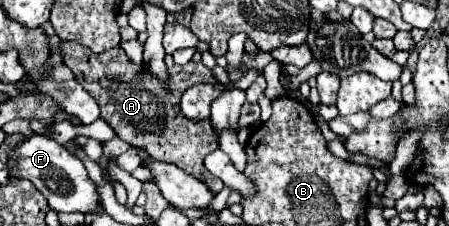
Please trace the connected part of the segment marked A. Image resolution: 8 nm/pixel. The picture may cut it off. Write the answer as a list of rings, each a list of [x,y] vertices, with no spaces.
[[[62,42],[58,46],[64,64],[74,72],[78,82],[86,86],[86,92],[98,102],[100,106],[100,118],[106,120],[114,134],[148,154],[160,154],[162,160],[176,164],[186,174],[198,178],[204,182],[212,194],[218,194],[222,190],[222,182],[214,178],[202,164],[204,156],[214,152],[218,148],[218,136],[212,128],[210,118],[204,118],[202,122],[192,122],[180,112],[180,96],[194,84],[212,84],[220,86],[218,78],[210,68],[204,64],[188,62],[186,66],[172,66],[168,68],[168,88],[166,84],[156,78],[146,64],[134,64],[126,52],[116,46],[114,50],[108,50],[104,54],[94,54],[88,48],[80,46],[78,42]]]

